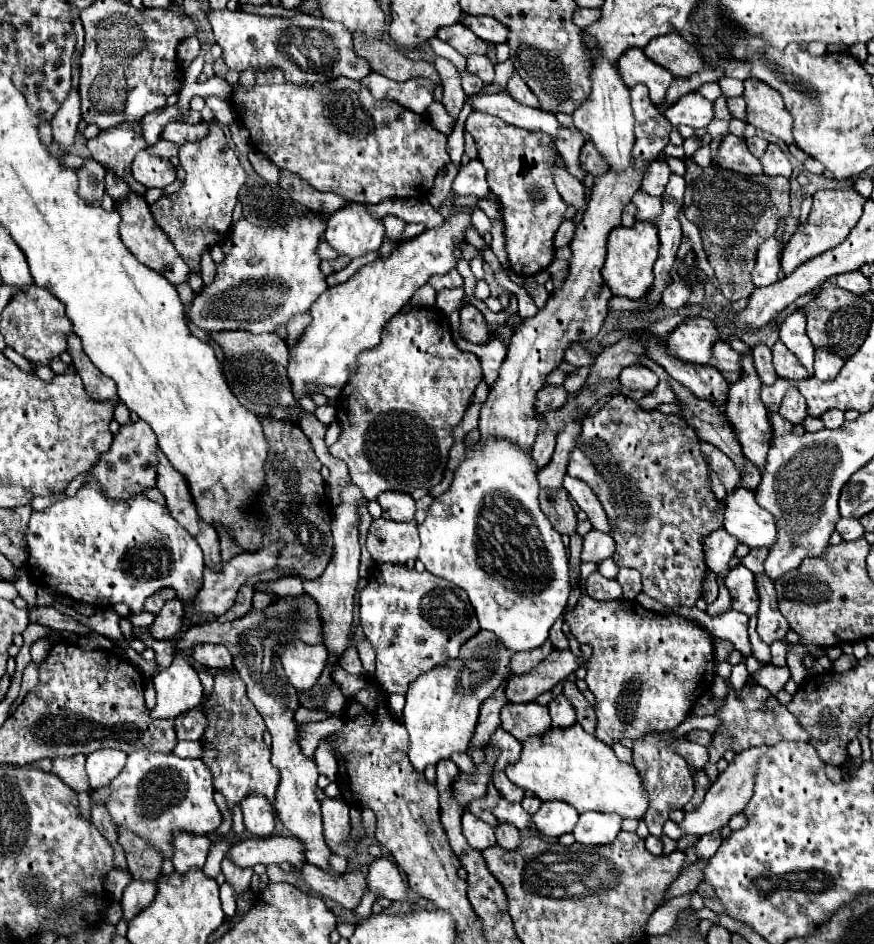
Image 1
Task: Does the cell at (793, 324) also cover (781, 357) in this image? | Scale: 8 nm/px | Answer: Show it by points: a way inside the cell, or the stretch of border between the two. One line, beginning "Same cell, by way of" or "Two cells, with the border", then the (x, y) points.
Two cells, with the border (779, 340), (793, 353), (793, 356), (797, 357), (797, 360), (804, 366), (804, 369), (807, 369), (809, 376)

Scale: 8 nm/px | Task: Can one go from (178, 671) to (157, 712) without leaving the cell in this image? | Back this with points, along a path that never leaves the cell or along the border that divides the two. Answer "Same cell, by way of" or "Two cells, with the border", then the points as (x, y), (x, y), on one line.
Same cell, by way of (174, 694)

